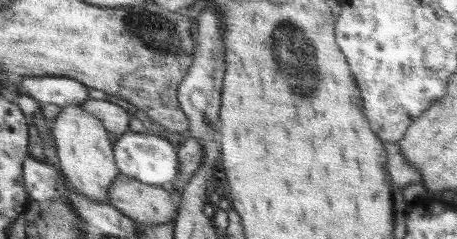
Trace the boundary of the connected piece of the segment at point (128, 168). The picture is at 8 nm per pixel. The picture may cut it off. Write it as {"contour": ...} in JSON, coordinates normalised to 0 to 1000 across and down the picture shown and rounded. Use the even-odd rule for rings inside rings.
{"contour":[[[274,548],[247,603],[247,661],[263,728],[300,749],[324,774],[372,787],[392,736],[392,640],[368,582],[346,556]]]}

